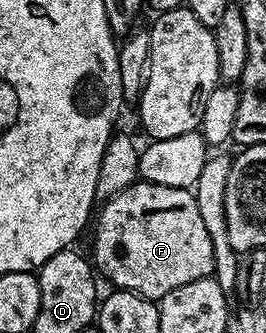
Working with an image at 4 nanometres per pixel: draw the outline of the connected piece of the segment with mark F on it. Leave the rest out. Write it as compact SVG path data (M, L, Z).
M144 181L133 183L100 204L92 231L91 262L100 278L113 283L109 285L114 288L133 291L144 299L160 301L171 289L179 289L179 285L187 285L187 281L208 279L213 274L213 242L207 237L207 225L203 225L203 217L199 217L199 205L195 205L192 190Z

